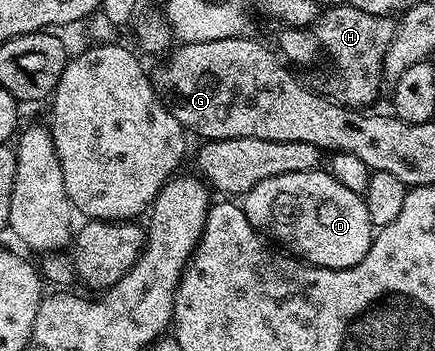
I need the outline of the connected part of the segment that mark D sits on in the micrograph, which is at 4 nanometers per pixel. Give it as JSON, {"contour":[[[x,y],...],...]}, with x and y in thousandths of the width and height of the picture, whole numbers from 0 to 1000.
{"contour":[[[740,479],[609,510],[572,541],[556,564],[554,581],[559,610],[568,615],[584,652],[593,652],[598,667],[611,670],[625,689],[644,687],[662,709],[653,709],[662,724],[676,726],[703,752],[724,755],[731,766],[811,761],[830,749],[830,738],[839,738],[853,701],[857,644],[832,558],[775,521],[770,501]]]}

